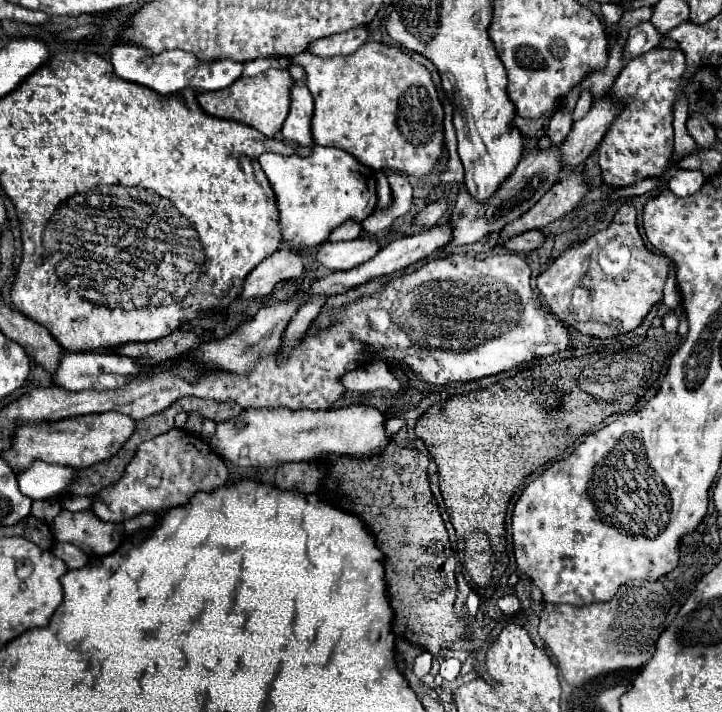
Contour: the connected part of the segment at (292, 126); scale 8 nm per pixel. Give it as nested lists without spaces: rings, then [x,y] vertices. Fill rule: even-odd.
[[[306,86],[292,88],[292,106],[290,114],[282,126],[282,136],[288,142],[298,146],[312,146],[314,140],[310,138],[310,120],[314,114],[314,98]]]

